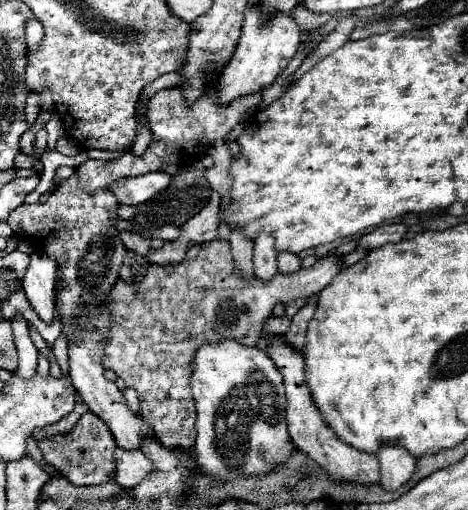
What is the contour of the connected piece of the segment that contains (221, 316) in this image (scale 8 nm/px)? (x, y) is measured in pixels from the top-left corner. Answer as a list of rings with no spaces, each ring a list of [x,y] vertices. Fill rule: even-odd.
[[[217,238],[205,244],[197,244],[187,250],[187,256],[177,266],[151,266],[147,276],[139,282],[125,282],[121,278],[115,282],[106,301],[105,312],[111,318],[111,336],[105,346],[103,366],[123,378],[129,388],[137,390],[141,398],[141,416],[149,426],[153,426],[161,444],[167,444],[167,448],[179,446],[181,450],[193,450],[197,438],[197,412],[189,382],[193,372],[193,354],[197,348],[205,342],[219,344],[225,340],[239,340],[243,346],[257,346],[261,328],[277,302],[287,304],[297,298],[319,294],[341,270],[343,268],[339,256],[327,254],[311,268],[301,268],[299,272],[287,276],[277,274],[271,282],[261,282],[259,278],[255,278],[255,282],[239,282],[239,278],[235,278],[235,268],[231,266],[231,250],[227,240]]]

